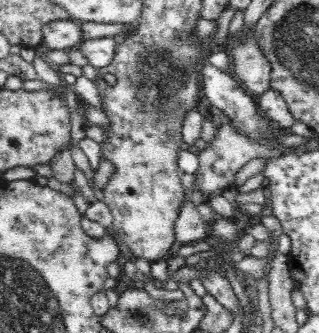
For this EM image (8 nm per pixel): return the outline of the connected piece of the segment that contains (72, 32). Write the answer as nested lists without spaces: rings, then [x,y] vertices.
[[[71,18],[45,24],[41,31],[43,31],[43,40],[40,50],[45,51],[72,48],[81,38],[81,25]]]

